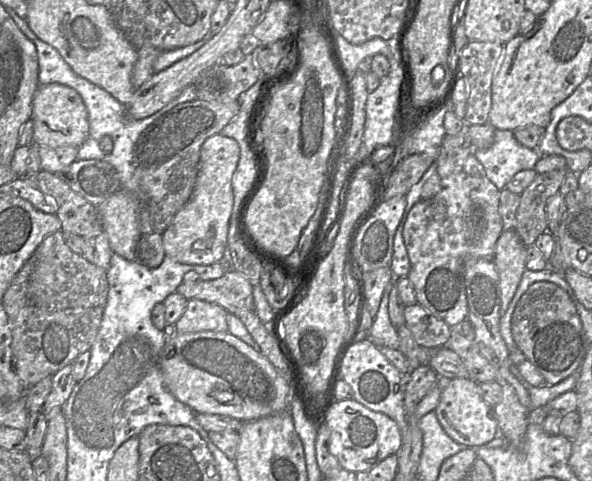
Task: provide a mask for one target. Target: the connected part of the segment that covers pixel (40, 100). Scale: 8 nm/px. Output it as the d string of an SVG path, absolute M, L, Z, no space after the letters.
M62 84L38 86L33 98L31 120L33 143L37 146L79 147L89 137L88 112L82 98L74 89Z

